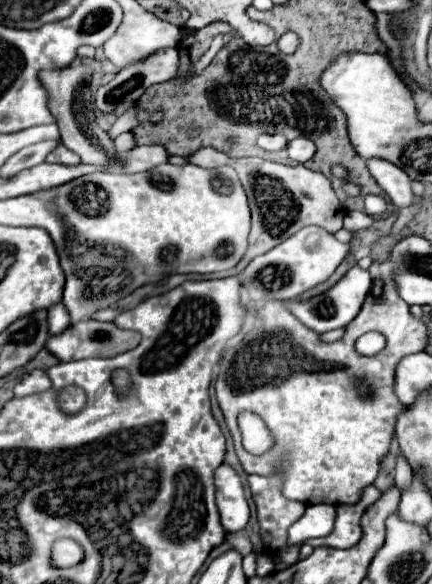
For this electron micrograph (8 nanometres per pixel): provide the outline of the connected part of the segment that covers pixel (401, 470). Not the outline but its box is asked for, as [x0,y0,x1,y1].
[396,457,412,491]

